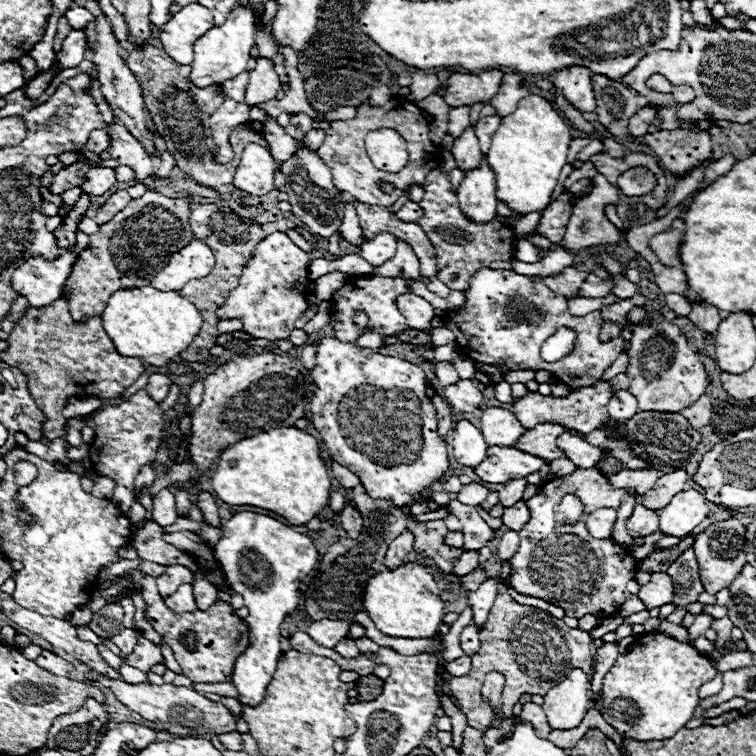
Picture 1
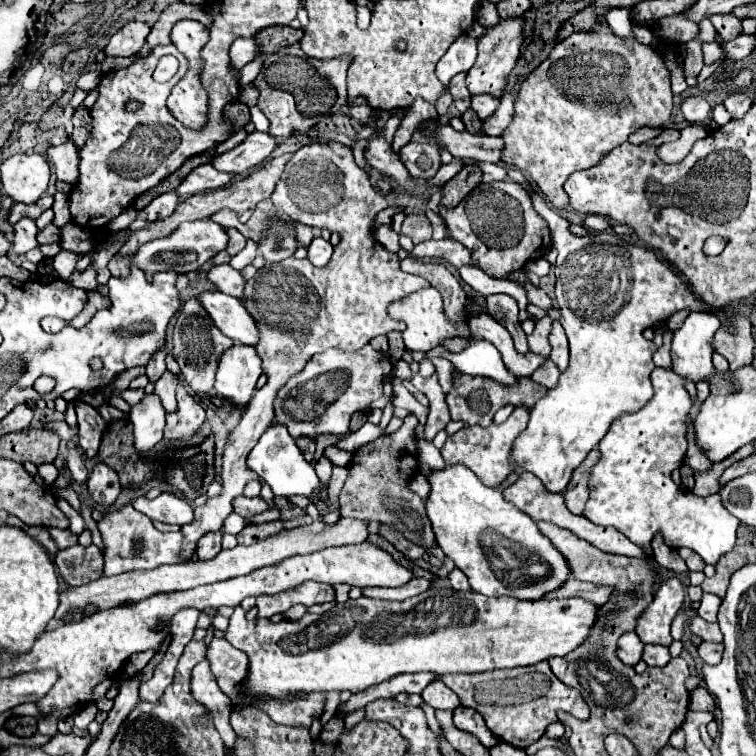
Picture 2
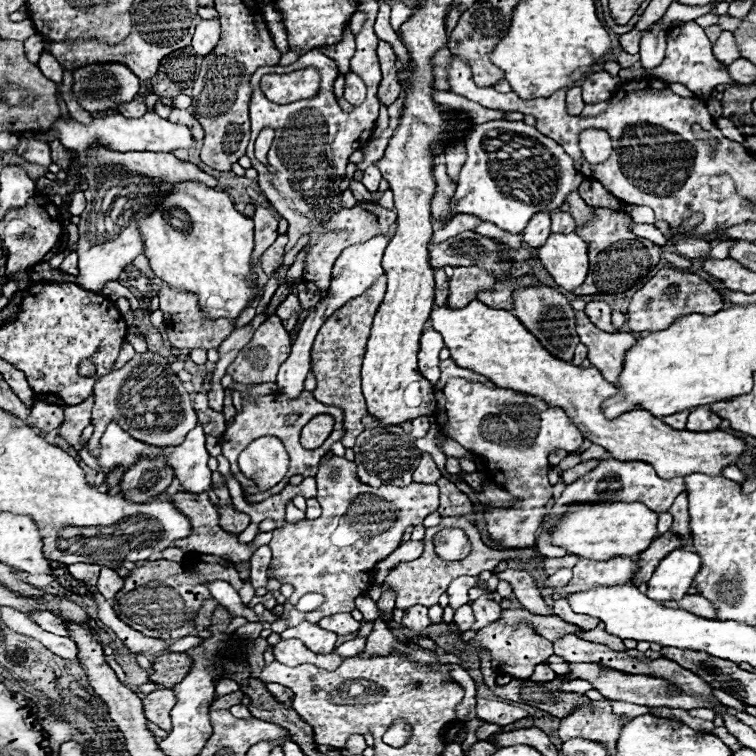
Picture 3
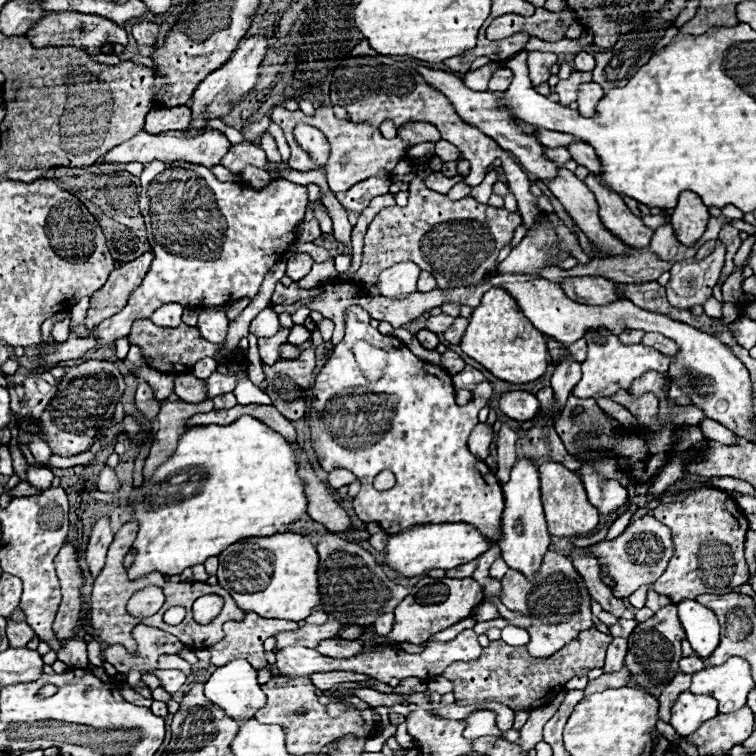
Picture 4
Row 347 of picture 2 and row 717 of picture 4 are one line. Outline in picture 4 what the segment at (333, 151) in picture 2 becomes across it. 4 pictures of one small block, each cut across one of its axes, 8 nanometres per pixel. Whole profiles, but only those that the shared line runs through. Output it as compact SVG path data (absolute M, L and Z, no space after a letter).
M276 676L270 682L262 684L262 690L268 696L266 706L262 706L260 710L256 710L256 718L260 722L266 724L278 724L284 728L284 736L286 736L286 750L290 754L310 754L310 752L320 752L322 746L326 746L328 742L354 734L364 738L366 734L370 734L366 730L366 720L362 718L362 710L354 708L350 702L346 702L346 698L354 696L354 688L344 688L338 686L336 690L340 692L338 702L344 704L348 710L342 712L336 718L330 718L326 712L326 706L318 702L316 696L316 686L312 684L312 680L308 676L300 676L300 678L284 678L284 676Z

